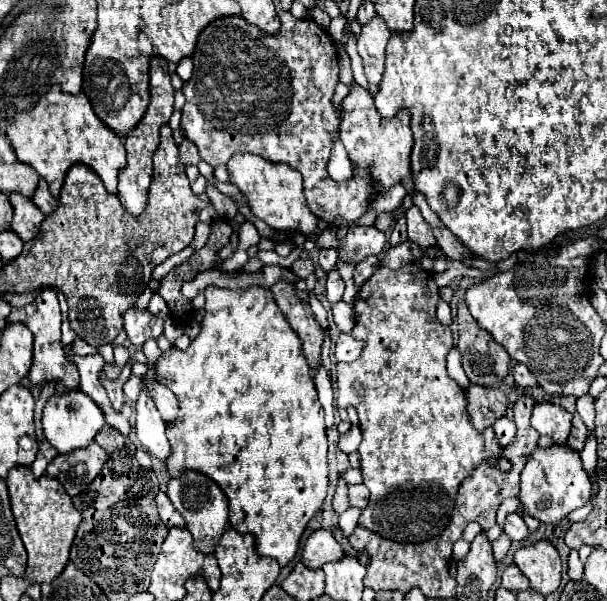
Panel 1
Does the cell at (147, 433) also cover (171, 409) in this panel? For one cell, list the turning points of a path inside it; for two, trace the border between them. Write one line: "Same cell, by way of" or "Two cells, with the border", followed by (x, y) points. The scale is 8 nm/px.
Two cells, with the border (157, 382), (153, 384), (150, 393), (155, 401), (157, 410), (160, 412), (161, 418), (163, 418), (167, 426)

